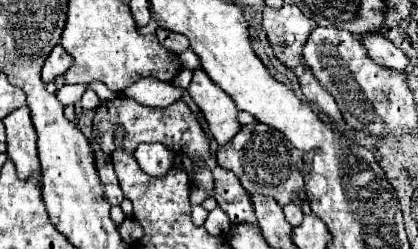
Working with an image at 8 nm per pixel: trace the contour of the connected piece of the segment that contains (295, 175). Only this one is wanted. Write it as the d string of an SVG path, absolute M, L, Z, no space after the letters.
M264 123L244 125L236 137L216 151L216 161L220 167L230 169L238 175L242 187L248 193L262 193L274 197L280 205L296 203L300 205L306 197L304 195L304 173L298 169L298 161L302 153L276 129Z

